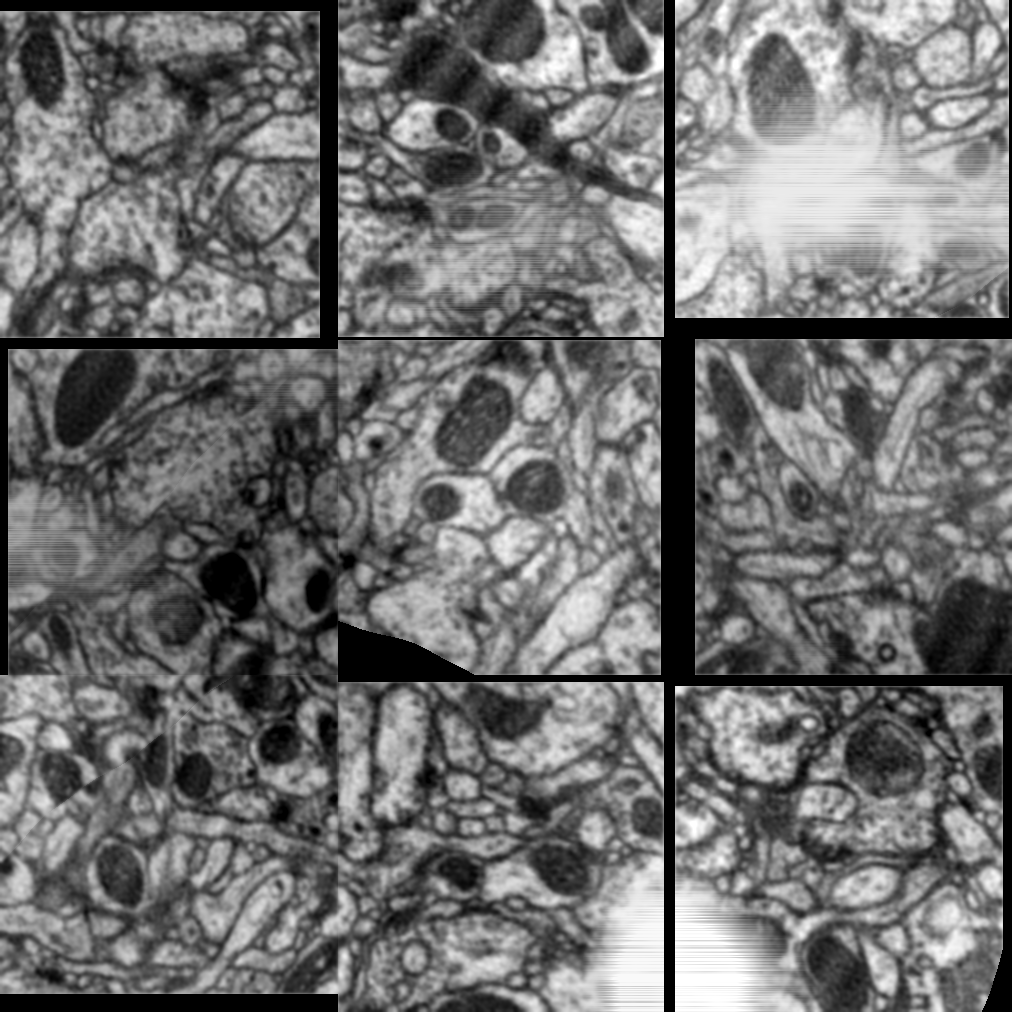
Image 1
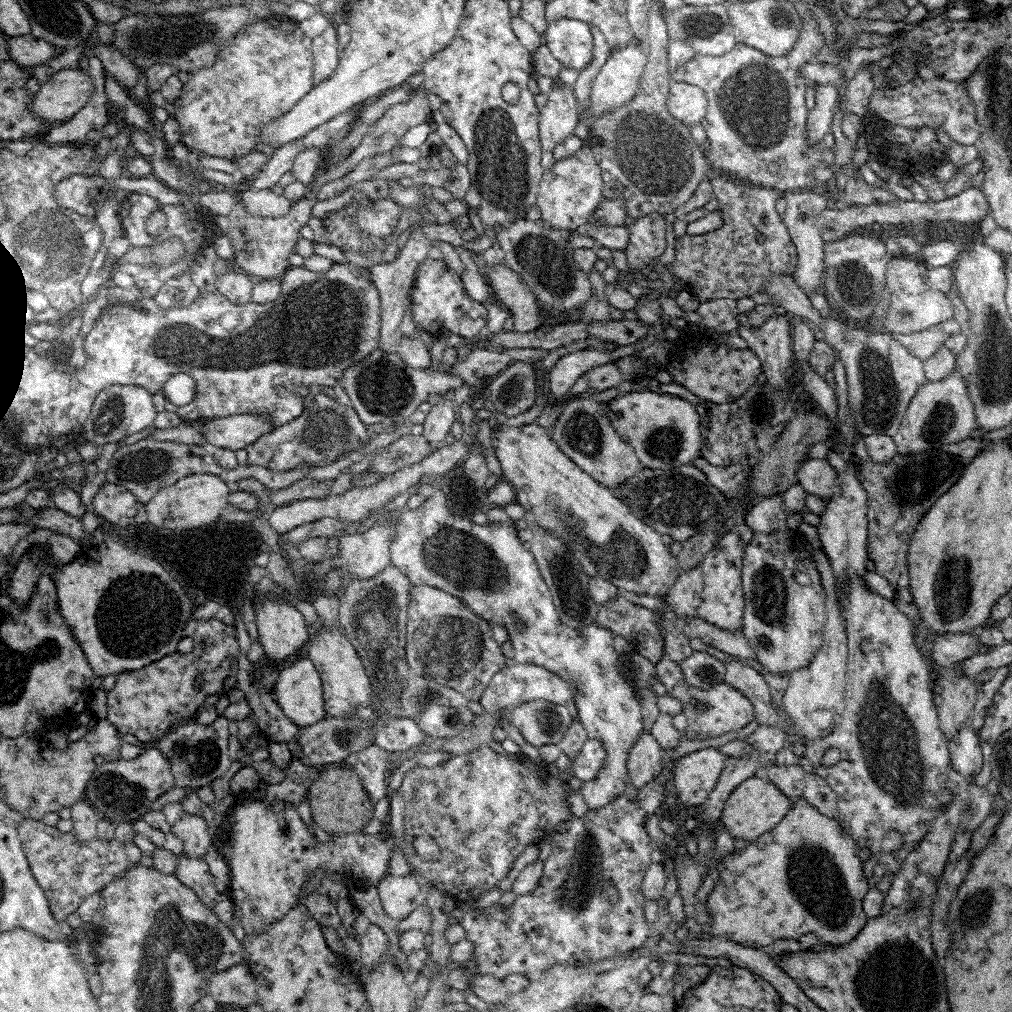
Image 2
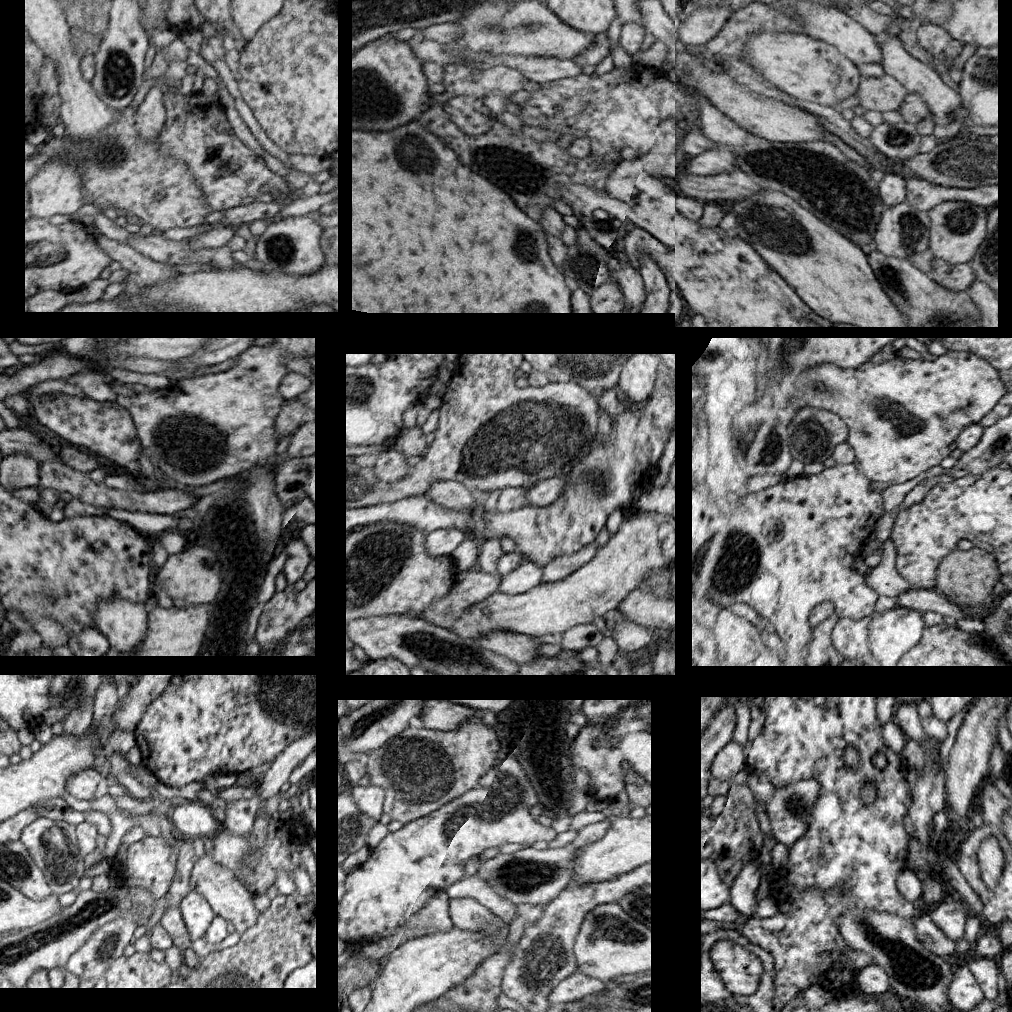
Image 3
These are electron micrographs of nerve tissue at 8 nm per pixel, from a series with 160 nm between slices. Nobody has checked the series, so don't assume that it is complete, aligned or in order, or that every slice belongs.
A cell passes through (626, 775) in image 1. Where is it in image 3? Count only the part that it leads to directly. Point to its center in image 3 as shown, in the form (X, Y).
(1008, 343)

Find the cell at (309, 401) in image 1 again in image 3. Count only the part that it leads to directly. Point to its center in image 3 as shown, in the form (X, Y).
(890, 634)

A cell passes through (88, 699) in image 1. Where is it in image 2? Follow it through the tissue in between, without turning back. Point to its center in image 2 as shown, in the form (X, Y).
(817, 478)

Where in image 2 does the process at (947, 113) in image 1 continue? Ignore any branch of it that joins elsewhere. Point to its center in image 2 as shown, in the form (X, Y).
(696, 775)

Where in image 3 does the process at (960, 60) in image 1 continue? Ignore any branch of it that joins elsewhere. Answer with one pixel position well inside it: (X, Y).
(581, 2)

